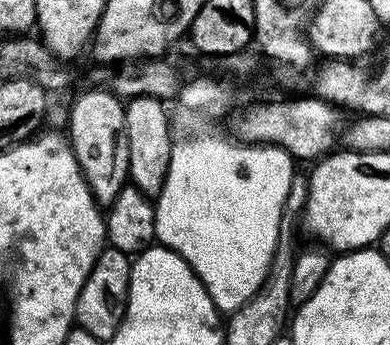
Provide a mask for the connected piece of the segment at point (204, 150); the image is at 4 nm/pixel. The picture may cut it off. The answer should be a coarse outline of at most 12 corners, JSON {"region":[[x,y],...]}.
{"region":[[217,135],[176,144],[155,239],[218,312],[263,285],[289,167]]}

